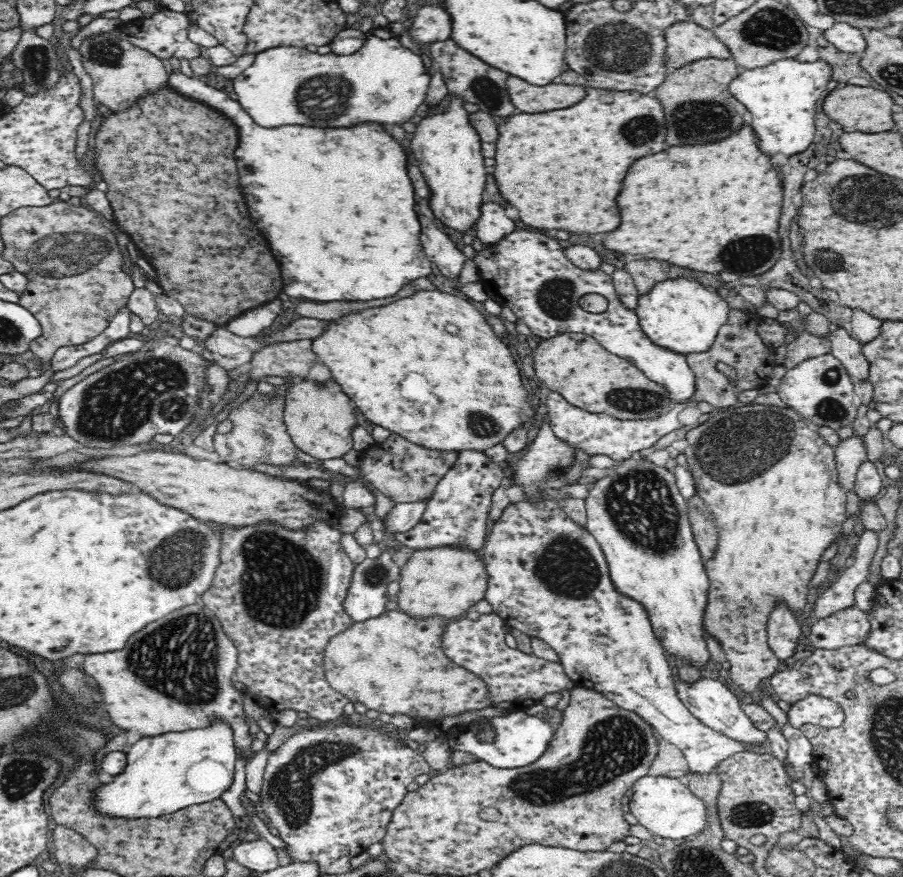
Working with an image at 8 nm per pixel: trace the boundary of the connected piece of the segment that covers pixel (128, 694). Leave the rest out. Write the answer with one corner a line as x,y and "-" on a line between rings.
192,604
184,606
148,624
136,632
124,650
109,653
86,654
83,668
104,688
102,700
112,722
126,730
146,738
160,734
180,733
212,726
212,722
225,722
233,730
233,741
240,760
248,764
254,758
254,735
248,729
244,712
243,693
234,687
238,649
224,631
220,619
207,606

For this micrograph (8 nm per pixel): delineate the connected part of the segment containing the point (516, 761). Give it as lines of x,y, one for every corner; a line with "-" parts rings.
524,711
512,712
500,717
490,718
490,723
496,729
496,740
494,742
478,742
475,739
475,732
482,723
483,719
457,729
457,732
451,735
448,740
449,746
452,750
470,752
477,759
503,769
519,769
536,762
548,748
555,733
553,729
549,728
548,723
536,716
528,716

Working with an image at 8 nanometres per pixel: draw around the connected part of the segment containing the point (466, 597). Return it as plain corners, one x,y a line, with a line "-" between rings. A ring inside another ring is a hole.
456,546
416,550
400,569
398,610
418,622
434,617
458,619
485,598
487,574
479,553

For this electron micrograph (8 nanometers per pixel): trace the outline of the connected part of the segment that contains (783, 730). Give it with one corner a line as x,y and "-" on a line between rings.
790,722
781,724
779,733
784,738
784,742
788,743
788,758
786,758
786,766
784,766
786,774
789,778
801,779
802,766
813,760
812,745
806,735
797,730
794,725
790,725

